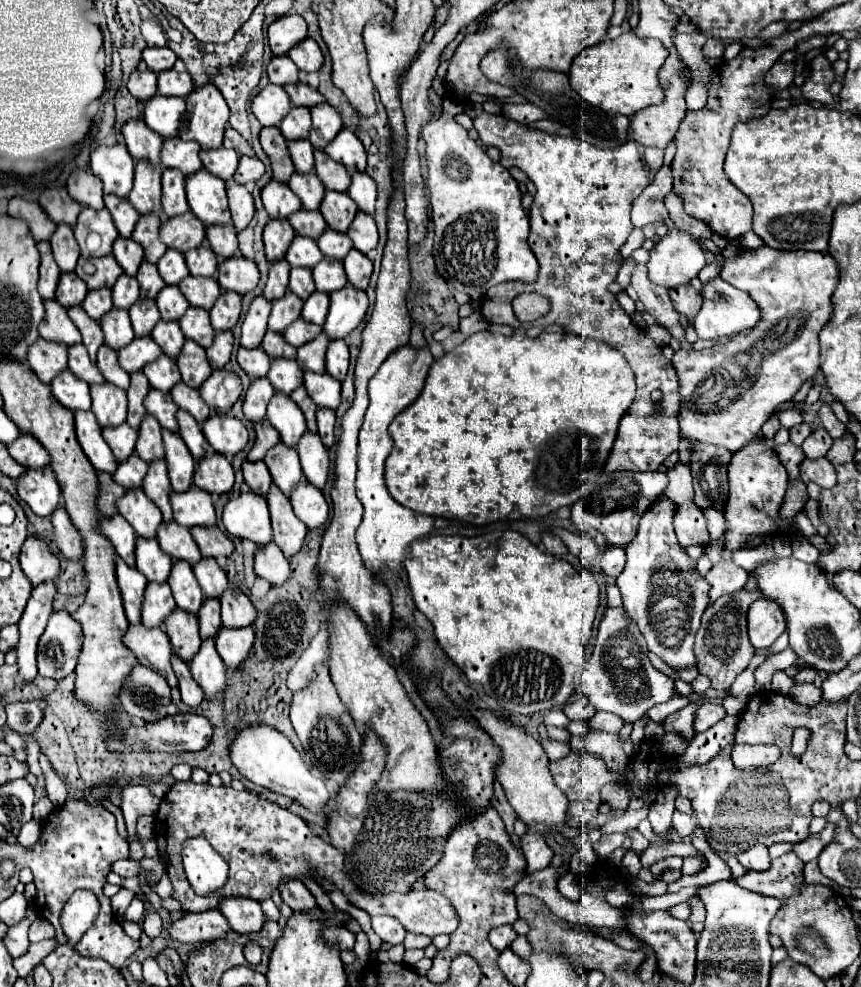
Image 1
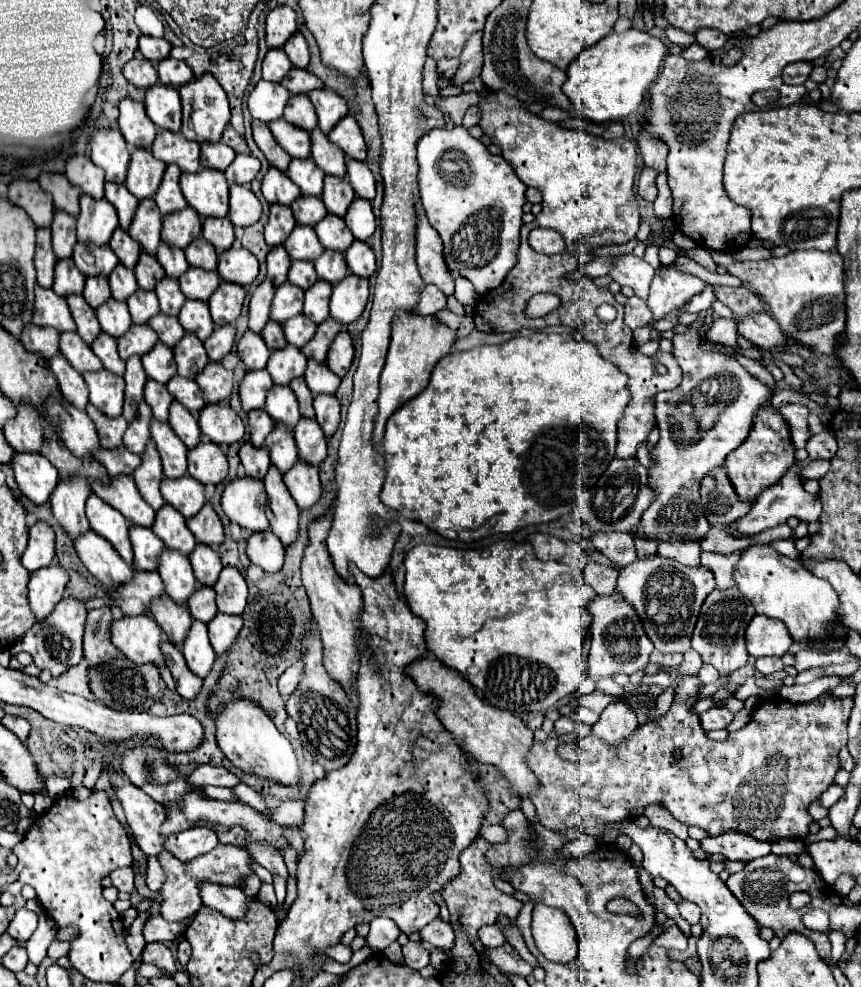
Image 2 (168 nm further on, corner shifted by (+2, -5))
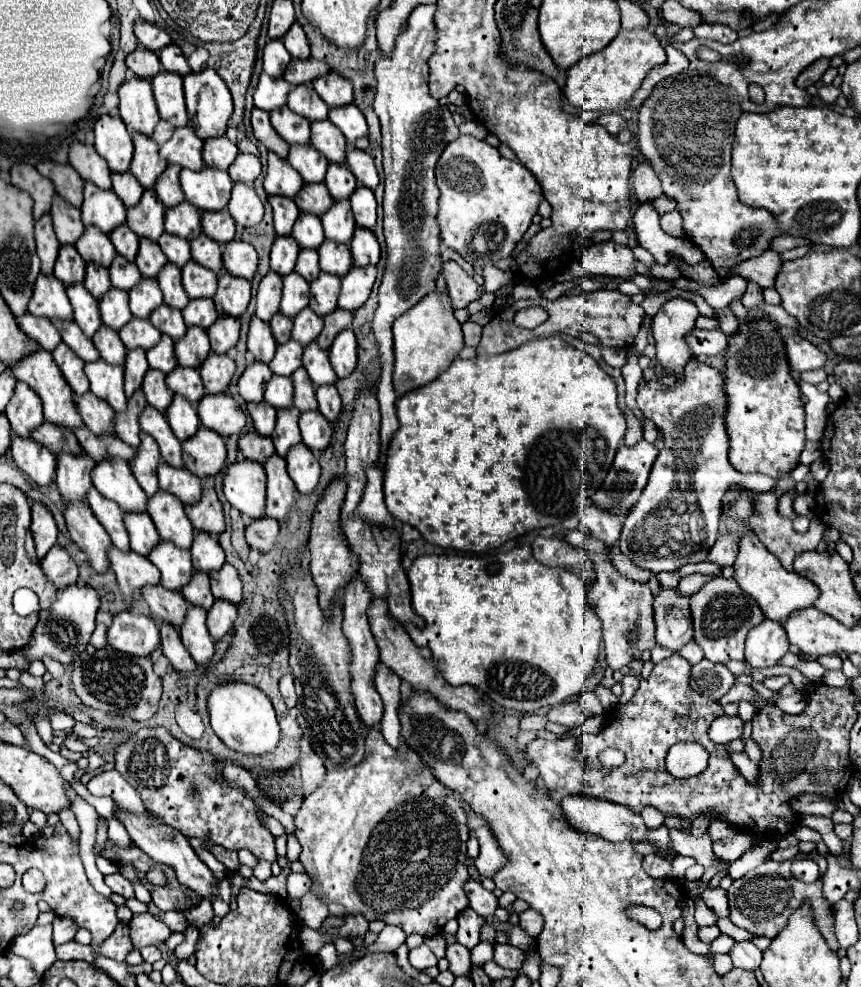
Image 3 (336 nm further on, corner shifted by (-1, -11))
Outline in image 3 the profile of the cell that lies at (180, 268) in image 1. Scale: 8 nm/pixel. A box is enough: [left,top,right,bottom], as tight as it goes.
[158,231,190,267]

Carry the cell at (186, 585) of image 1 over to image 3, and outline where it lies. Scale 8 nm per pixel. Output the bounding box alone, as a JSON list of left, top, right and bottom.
[148,541,192,589]

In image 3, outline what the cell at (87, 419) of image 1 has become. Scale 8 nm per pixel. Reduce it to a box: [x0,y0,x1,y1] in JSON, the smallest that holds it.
[10,349,82,429]

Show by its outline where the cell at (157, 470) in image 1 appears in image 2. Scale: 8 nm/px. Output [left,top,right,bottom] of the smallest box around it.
[133,441,165,511]

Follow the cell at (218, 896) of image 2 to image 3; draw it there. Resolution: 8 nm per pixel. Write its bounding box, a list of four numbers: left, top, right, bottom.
[114,805,218,899]

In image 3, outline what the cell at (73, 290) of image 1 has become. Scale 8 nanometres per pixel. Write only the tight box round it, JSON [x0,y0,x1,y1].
[54,245,86,285]

